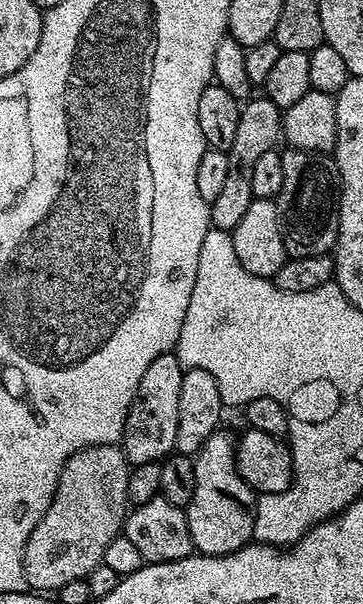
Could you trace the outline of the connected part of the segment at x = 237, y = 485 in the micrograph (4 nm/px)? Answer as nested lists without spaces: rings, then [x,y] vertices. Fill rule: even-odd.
[[[225,429],[217,430],[203,441],[192,461],[195,465],[195,493],[185,508],[185,516],[194,548],[202,555],[235,553],[253,539],[257,495],[247,481],[243,481],[237,468],[234,436],[229,436]]]

